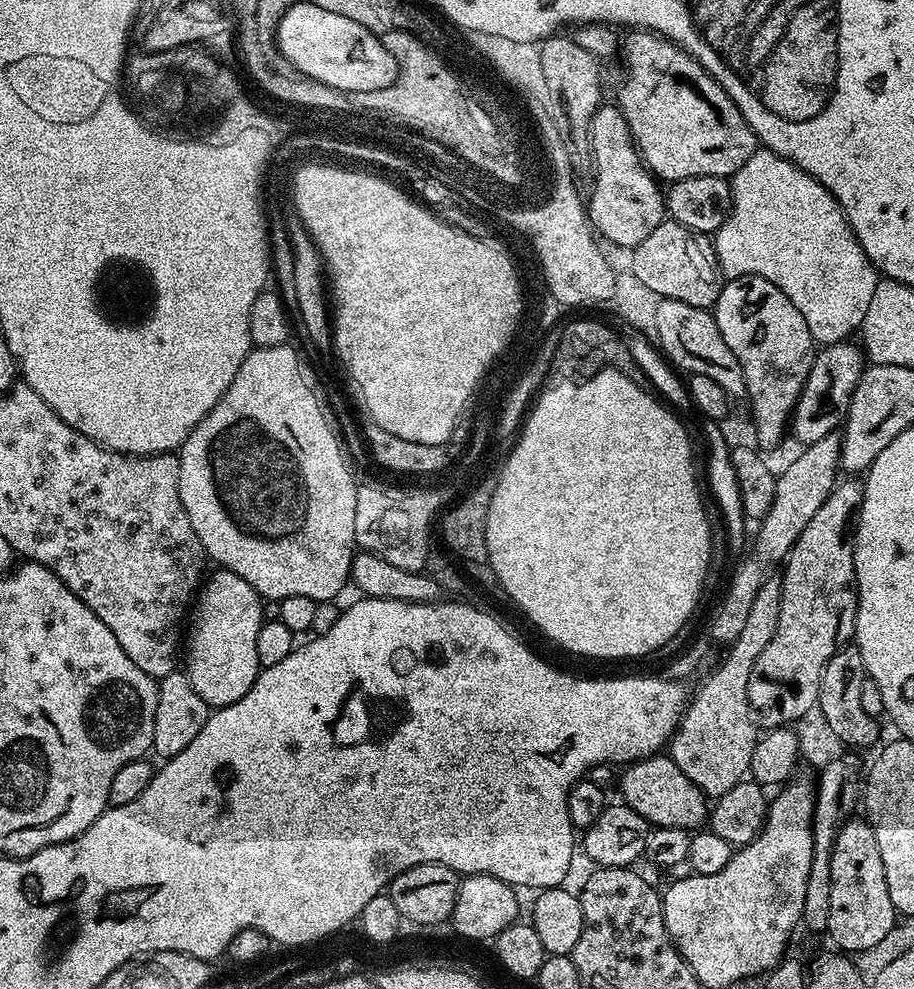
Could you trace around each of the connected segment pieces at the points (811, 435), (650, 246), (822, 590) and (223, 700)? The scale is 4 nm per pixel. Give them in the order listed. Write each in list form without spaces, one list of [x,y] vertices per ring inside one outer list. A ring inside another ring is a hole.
[[[841,342],[821,347],[815,353],[812,369],[804,383],[804,389],[792,412],[790,432],[797,436],[801,445],[807,446],[818,442],[818,438],[826,438],[826,434],[837,431],[848,414],[850,398],[854,394],[854,386],[858,386],[860,375],[866,367],[866,356],[852,342]]]
[[[665,219],[664,223],[654,229],[638,247],[631,249],[630,256],[632,256],[631,272],[637,276],[643,286],[660,298],[686,302],[686,306],[711,309],[720,296],[722,273],[713,241],[705,233],[690,230],[674,219]]]
[[[844,479],[832,489],[822,506],[818,506],[818,514],[814,514],[814,518],[806,522],[806,530],[798,534],[782,564],[782,610],[778,610],[778,630],[774,630],[774,638],[770,638],[766,650],[758,654],[747,682],[748,704],[752,708],[755,723],[763,731],[787,727],[794,723],[792,721],[804,717],[817,707],[822,670],[826,670],[826,662],[830,662],[830,658],[834,658],[834,654],[845,647],[856,634],[856,567],[850,537],[854,532],[854,521],[857,519],[860,503],[864,501],[864,489],[857,481],[856,484],[852,481],[855,479]]]
[[[216,570],[207,580],[208,577],[195,597],[186,628],[186,671],[194,690],[198,690],[198,698],[206,701],[209,709],[215,710],[238,702],[256,681],[261,669],[258,630],[264,625],[265,618],[262,597],[246,578],[238,578],[238,574],[227,570]]]

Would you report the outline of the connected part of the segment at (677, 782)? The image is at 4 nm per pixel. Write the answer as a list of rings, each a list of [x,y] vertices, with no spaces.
[[[657,754],[648,756],[644,760],[638,760],[635,764],[629,764],[623,769],[624,777],[620,780],[620,792],[623,803],[629,808],[633,808],[642,818],[646,818],[649,825],[656,828],[683,828],[687,830],[696,830],[701,827],[700,824],[709,819],[710,800],[705,796],[704,791],[678,766],[672,761],[671,755]]]

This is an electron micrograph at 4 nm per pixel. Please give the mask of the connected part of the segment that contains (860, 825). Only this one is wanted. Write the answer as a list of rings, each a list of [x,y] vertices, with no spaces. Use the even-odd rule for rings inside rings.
[[[849,818],[838,830],[834,838],[834,846],[830,858],[830,918],[826,929],[829,936],[844,954],[852,952],[868,952],[876,948],[892,932],[898,921],[898,913],[894,902],[890,902],[890,890],[886,886],[886,870],[882,866],[882,854],[878,854],[878,838],[874,838],[874,830],[867,819]]]

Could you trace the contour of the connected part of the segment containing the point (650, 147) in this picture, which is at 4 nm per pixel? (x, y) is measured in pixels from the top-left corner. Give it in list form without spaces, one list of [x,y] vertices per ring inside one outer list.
[[[632,30],[627,35],[622,40],[625,76],[620,84],[618,107],[626,118],[645,168],[660,182],[699,176],[735,176],[736,171],[757,152],[758,141],[726,90],[722,90],[719,82],[705,72],[704,67],[691,54],[665,36],[657,36],[647,30]]]

